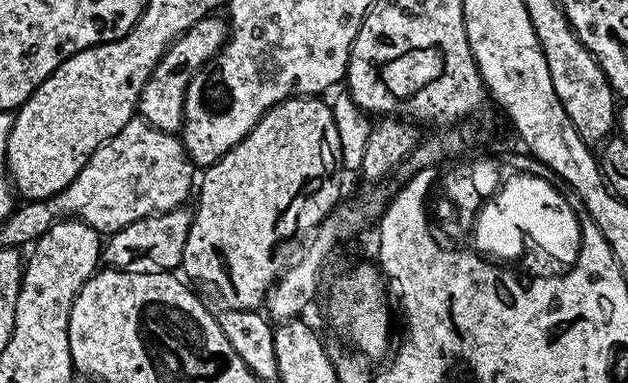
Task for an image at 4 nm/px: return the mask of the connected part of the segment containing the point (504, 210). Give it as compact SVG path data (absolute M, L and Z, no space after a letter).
M512 173L514 175L505 180L500 190L486 200L488 208L478 228L480 246L496 254L514 254L520 248L522 230L526 230L537 249L539 247L562 266L574 264L581 244L577 211L572 210L561 192L546 179L528 173Z

